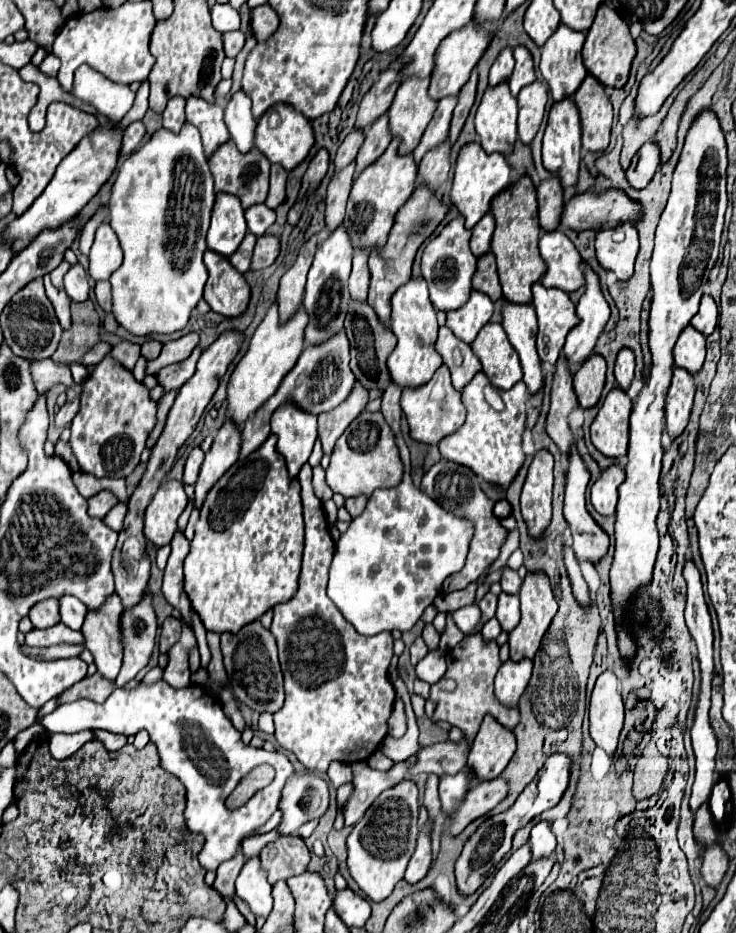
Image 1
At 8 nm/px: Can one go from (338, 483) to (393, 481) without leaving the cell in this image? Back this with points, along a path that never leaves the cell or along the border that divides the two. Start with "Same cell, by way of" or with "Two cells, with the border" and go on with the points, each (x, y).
Same cell, by way of (366, 482)

